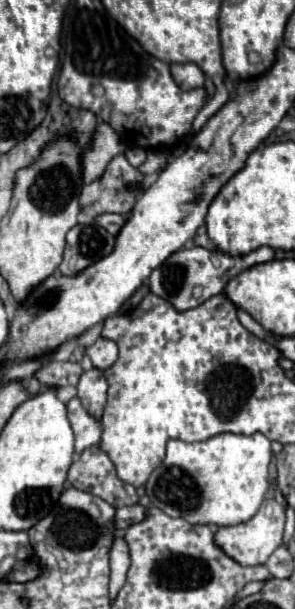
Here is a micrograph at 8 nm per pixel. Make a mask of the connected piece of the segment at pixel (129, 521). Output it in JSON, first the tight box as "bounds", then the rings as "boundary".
{"bounds":[114,503,148,531],"boundary":[[[136,503],[132,507],[118,507],[116,509],[116,519],[114,519],[116,521],[116,529],[118,531],[126,531],[130,525],[144,521],[146,515],[148,515],[148,509],[142,507],[140,503]]]}

